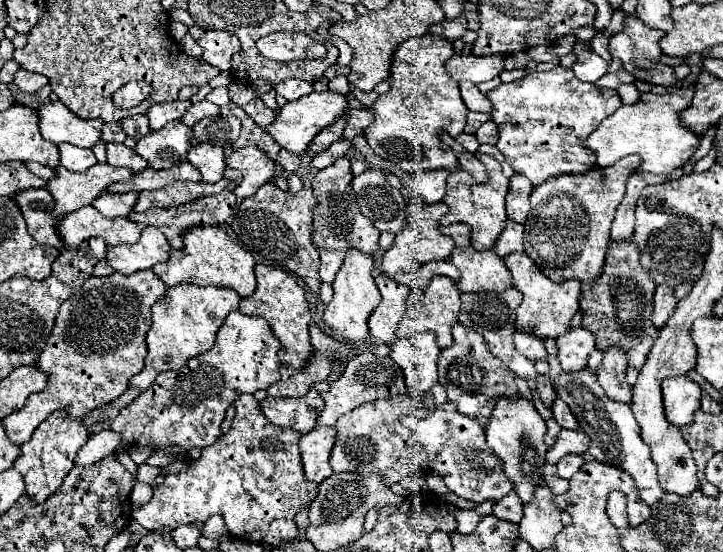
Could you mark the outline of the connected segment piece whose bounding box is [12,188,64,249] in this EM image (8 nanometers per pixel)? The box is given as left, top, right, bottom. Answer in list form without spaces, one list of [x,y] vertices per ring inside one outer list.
[[[45,188],[26,189],[16,195],[12,195],[16,205],[20,207],[28,233],[40,243],[40,245],[50,245],[56,249],[62,249],[64,243],[60,241],[56,233],[56,223],[58,219],[52,219],[50,212],[54,209],[54,199]]]

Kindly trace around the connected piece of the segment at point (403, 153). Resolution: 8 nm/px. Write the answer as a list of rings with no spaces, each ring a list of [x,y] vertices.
[[[426,33],[422,37],[406,39],[394,51],[390,63],[390,91],[380,95],[370,107],[374,121],[366,127],[364,137],[376,155],[396,163],[402,171],[428,169],[456,169],[454,151],[440,139],[440,133],[458,137],[464,131],[466,113],[458,83],[446,73],[444,63],[454,55],[452,41]]]

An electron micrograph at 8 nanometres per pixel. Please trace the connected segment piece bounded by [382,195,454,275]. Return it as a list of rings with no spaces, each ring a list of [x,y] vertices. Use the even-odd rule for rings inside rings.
[[[412,195],[408,199],[408,205],[406,205],[404,229],[400,233],[396,233],[392,247],[382,257],[382,271],[386,275],[414,273],[422,263],[428,263],[428,261],[434,261],[434,259],[448,259],[452,249],[454,249],[454,241],[438,231],[440,217],[446,215],[446,213],[448,213],[448,207],[444,203],[426,205],[426,203],[414,201],[414,195]]]

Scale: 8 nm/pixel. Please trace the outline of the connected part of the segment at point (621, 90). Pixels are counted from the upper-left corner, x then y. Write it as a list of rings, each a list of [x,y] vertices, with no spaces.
[[[620,85],[620,87],[618,87],[618,95],[620,95],[622,103],[632,105],[632,103],[636,103],[636,101],[638,101],[640,91],[636,89],[636,85]]]

